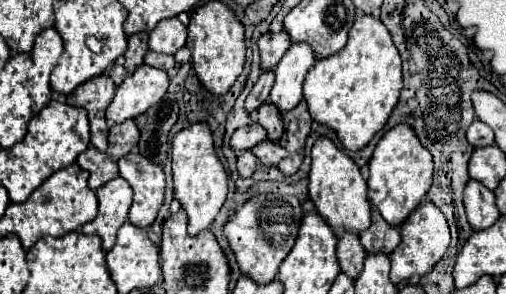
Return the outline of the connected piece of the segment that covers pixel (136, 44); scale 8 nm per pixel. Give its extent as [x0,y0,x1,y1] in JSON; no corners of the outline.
[123,33,149,73]

